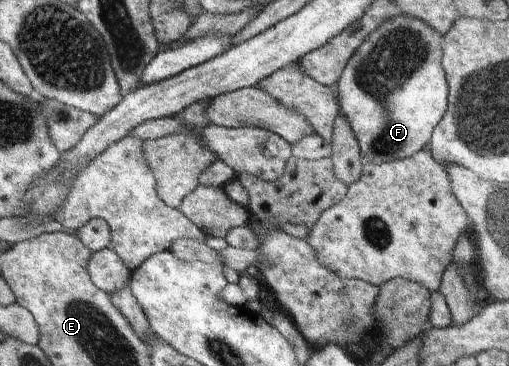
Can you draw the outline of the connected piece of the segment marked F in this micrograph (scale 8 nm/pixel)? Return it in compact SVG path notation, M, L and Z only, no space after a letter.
M410 16L386 20L350 57L335 86L339 113L347 119L358 140L362 160L383 164L414 155L429 143L433 129L447 110L449 87L441 61L442 35Z

